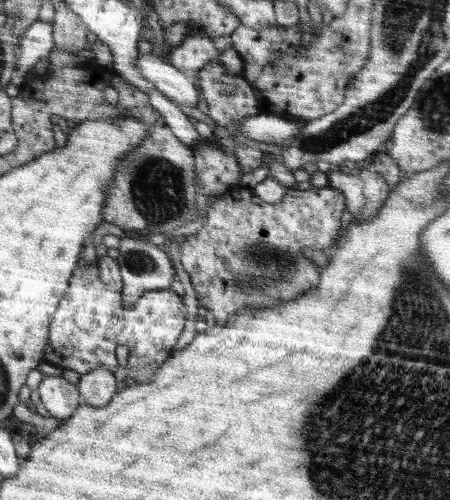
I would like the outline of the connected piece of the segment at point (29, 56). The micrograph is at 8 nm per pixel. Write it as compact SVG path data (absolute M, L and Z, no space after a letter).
M37 20L23 32L23 36L19 42L20 52L18 55L19 70L16 71L21 77L25 77L41 60L51 52L54 46L53 38L53 22Z

